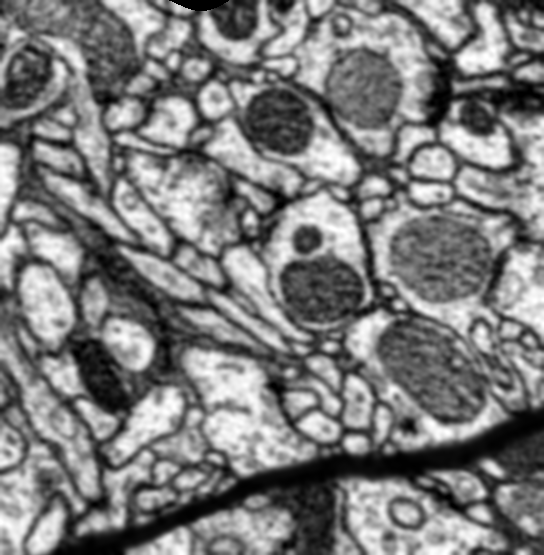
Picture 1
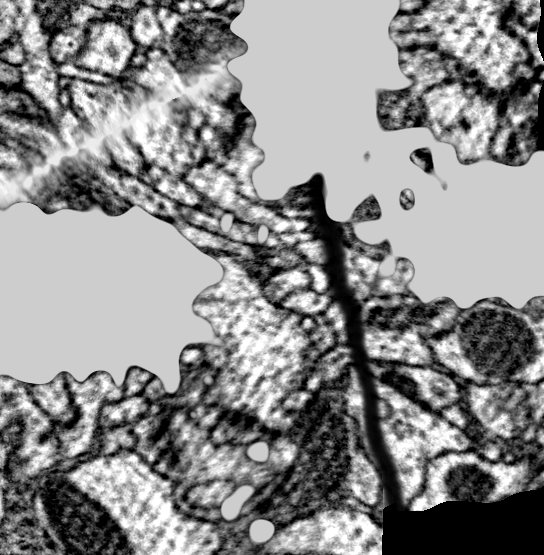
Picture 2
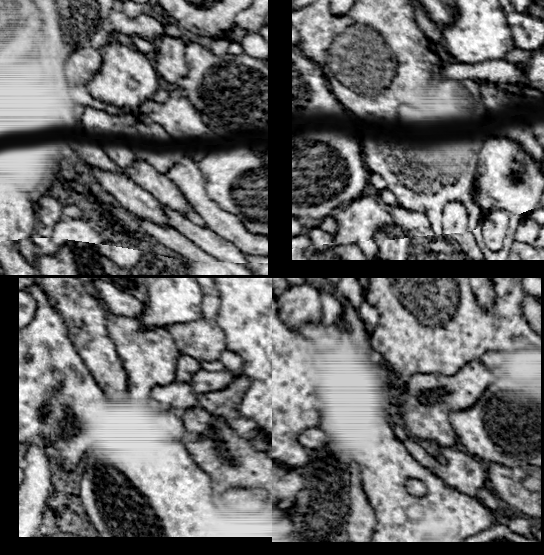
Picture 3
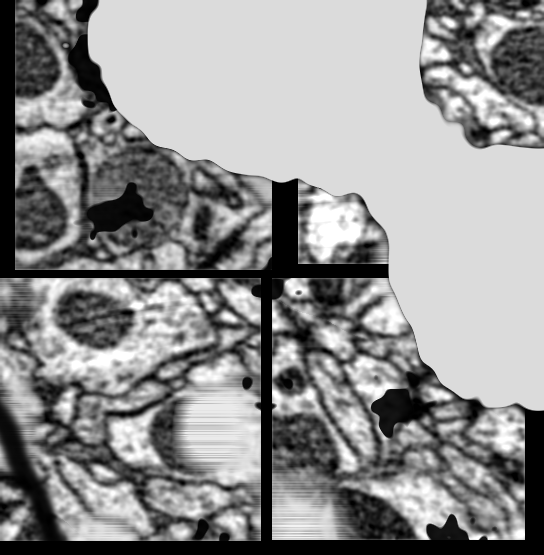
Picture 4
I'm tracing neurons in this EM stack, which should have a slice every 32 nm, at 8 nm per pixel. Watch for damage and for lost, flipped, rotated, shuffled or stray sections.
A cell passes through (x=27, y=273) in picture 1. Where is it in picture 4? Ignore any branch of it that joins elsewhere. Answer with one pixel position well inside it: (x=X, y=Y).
(x=335, y=226)

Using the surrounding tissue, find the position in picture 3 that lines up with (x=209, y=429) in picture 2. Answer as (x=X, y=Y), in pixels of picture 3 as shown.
(x=247, y=437)

